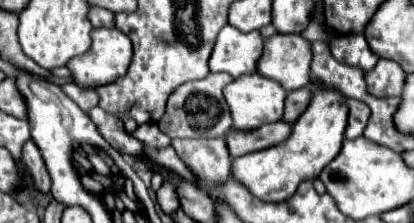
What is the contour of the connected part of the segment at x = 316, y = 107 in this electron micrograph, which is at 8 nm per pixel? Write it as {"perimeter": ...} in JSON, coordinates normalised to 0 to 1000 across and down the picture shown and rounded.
{"perimeter":[[[751,368],[751,457],[737,484],[737,511],[727,511],[693,628],[626,673],[606,682],[597,700],[577,700],[563,717],[563,780],[587,816],[621,888],[640,906],[684,906],[713,870],[722,816],[732,807],[756,807],[766,780],[819,691],[829,619],[833,619],[833,574],[838,574],[838,529],[843,529],[843,484],[833,466],[833,430],[804,395],[790,386],[785,368]]]}

